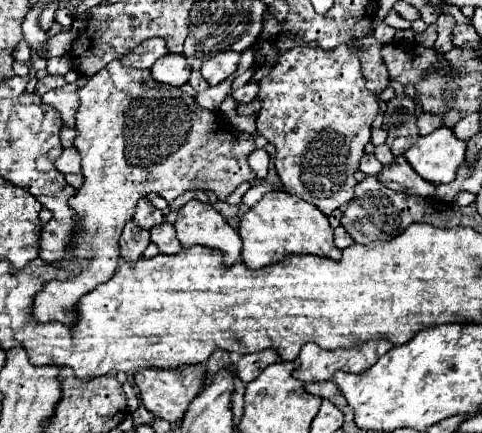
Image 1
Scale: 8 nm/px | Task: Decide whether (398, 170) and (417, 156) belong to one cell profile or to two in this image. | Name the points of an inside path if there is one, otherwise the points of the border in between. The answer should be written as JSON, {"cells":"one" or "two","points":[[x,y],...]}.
{"cells":"two","points":[[404,155],[407,158],[406,162],[410,164],[420,178],[437,185]]}

